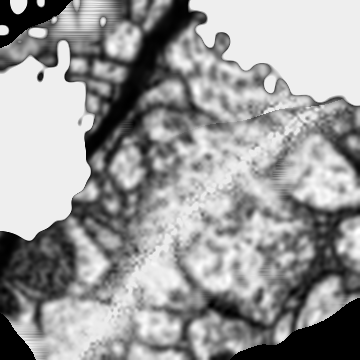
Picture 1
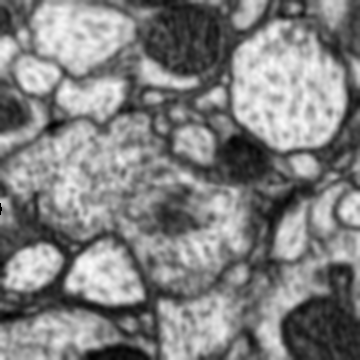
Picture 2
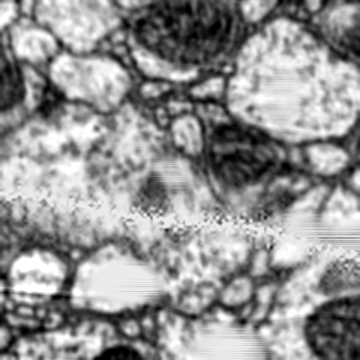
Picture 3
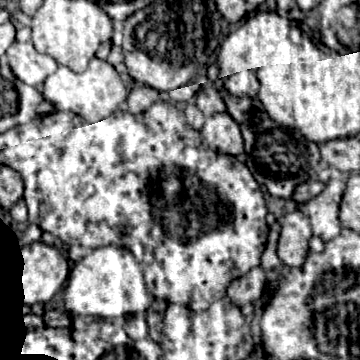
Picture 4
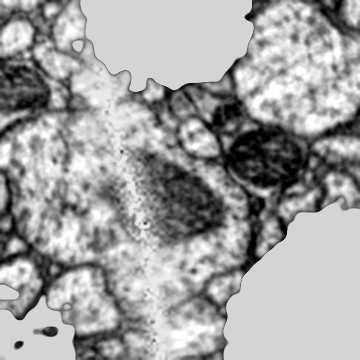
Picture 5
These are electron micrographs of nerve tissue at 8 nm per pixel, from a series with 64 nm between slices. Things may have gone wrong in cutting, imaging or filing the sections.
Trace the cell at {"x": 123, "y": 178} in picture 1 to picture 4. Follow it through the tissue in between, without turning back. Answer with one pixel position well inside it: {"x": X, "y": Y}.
{"x": 221, "y": 132}

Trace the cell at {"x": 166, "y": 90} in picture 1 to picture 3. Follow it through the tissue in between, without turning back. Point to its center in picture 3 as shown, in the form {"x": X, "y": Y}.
{"x": 240, "y": 291}

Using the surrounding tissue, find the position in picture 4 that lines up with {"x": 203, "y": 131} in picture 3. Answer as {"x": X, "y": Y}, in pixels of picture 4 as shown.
{"x": 245, "y": 134}

